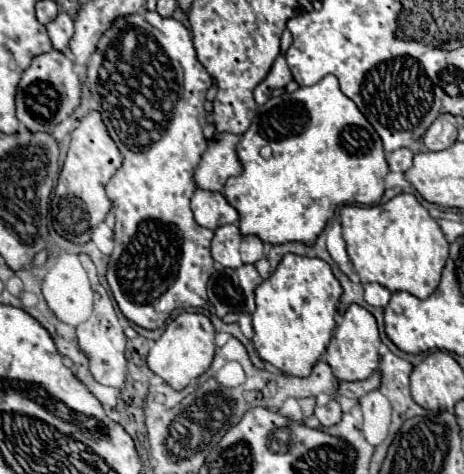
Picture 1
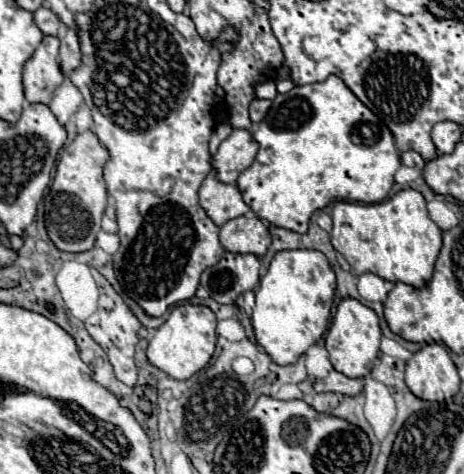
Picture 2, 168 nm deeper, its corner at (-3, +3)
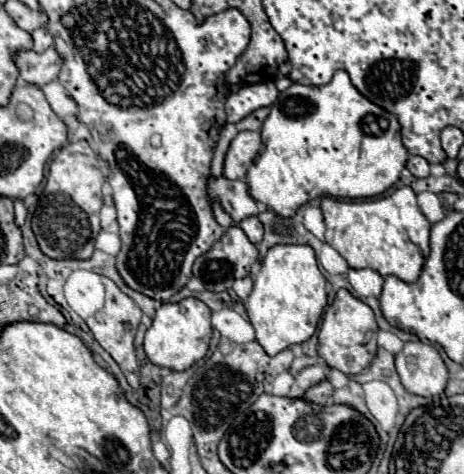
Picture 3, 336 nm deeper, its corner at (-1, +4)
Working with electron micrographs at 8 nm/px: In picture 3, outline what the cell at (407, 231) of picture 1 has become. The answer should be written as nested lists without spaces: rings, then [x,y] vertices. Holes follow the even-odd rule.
[[[399,187],[387,197],[339,201],[323,197],[321,211],[325,217],[325,243],[339,251],[339,255],[353,269],[375,269],[377,273],[395,275],[407,283],[417,281],[425,257],[429,255],[429,221],[417,205],[411,187]]]

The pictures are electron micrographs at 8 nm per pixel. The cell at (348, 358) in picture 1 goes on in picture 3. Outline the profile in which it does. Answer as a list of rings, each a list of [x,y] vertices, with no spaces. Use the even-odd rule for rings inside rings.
[[[339,289],[333,303],[327,307],[321,329],[317,353],[327,361],[327,365],[343,371],[345,375],[357,375],[367,367],[367,359],[373,359],[377,353],[377,323],[369,305],[353,297],[347,289]]]

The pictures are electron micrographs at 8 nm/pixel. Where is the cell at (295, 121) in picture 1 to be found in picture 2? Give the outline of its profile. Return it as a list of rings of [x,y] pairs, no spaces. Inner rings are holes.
[[[329,76],[323,82],[295,86],[287,94],[277,94],[271,102],[267,116],[253,132],[253,140],[259,144],[255,162],[239,174],[237,188],[243,194],[243,202],[265,222],[305,234],[309,230],[311,216],[319,208],[327,208],[337,200],[355,202],[381,202],[387,198],[393,176],[399,162],[399,152],[389,128],[345,86],[339,76]]]

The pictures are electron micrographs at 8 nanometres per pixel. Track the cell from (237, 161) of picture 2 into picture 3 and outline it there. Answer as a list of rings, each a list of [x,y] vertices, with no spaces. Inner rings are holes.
[[[241,131],[233,141],[225,157],[223,175],[227,179],[245,179],[249,165],[253,163],[257,151],[261,149],[259,131]]]

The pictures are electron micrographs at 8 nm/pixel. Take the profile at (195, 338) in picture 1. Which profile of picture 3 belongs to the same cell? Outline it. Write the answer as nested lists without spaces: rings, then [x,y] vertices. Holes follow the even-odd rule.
[[[187,297],[179,303],[163,303],[157,309],[153,323],[145,333],[145,353],[149,361],[159,367],[169,367],[173,371],[185,371],[195,361],[205,357],[209,349],[209,341],[211,341],[211,331],[213,331],[211,309],[203,301],[195,297]]]

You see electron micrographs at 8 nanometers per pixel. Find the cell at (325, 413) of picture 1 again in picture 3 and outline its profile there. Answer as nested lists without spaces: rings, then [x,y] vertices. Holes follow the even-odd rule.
[[[321,381],[313,387],[309,387],[305,391],[303,399],[311,401],[311,403],[319,403],[319,405],[331,405],[333,403],[333,387],[329,381]]]

